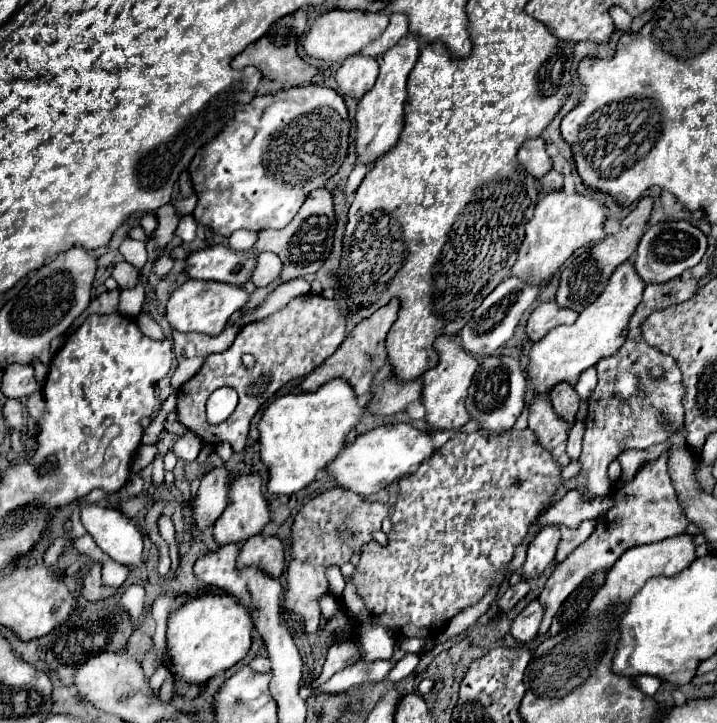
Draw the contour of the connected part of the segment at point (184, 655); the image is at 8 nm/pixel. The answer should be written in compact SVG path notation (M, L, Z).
M210 592L184 602L170 612L166 628L166 652L172 672L188 684L204 684L214 674L232 668L240 662L252 644L254 622L250 612L238 598L230 594Z

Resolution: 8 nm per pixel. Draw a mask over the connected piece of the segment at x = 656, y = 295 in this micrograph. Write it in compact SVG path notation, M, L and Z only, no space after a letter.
M680 276L680 278L674 278L666 284L648 284L644 288L644 298L642 302L638 304L632 320L630 320L630 332L628 336L630 338L630 344L636 344L636 338L640 336L640 322L646 320L646 316L650 312L656 312L660 308L668 308L672 304L680 304L680 302L686 302L690 300L698 290L698 280L694 280L692 276Z

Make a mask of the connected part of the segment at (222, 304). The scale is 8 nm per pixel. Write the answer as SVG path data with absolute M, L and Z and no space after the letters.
M186 280L170 296L166 308L166 320L178 332L202 332L216 336L224 330L230 316L238 312L246 302L248 302L248 294L238 286L230 286L214 280Z

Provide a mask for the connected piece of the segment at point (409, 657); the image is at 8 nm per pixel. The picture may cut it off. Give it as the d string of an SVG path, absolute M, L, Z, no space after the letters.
M414 652L404 654L404 656L398 660L398 664L390 670L390 674L386 676L386 682L400 682L402 678L408 678L408 676L416 670L420 658L422 658L422 654L414 654Z

